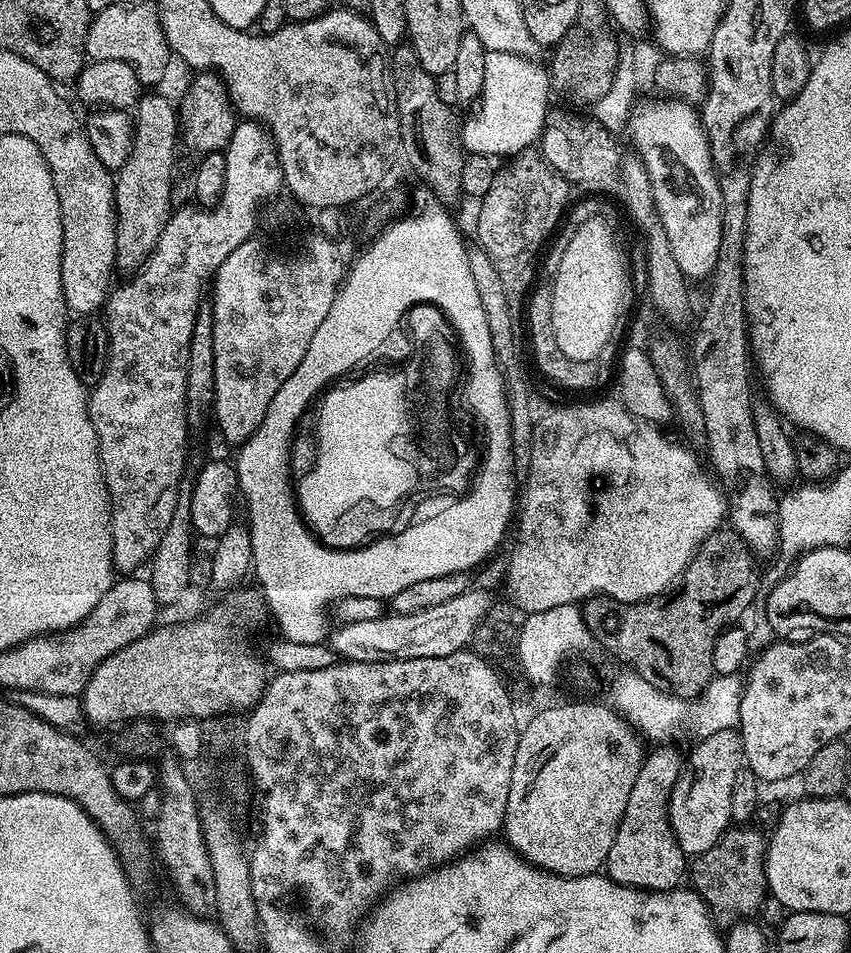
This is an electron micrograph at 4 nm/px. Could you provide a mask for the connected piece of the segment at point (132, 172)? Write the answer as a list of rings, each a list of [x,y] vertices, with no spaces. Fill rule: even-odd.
[[[141,95],[134,109],[130,158],[115,173],[113,206],[116,209],[117,269],[139,269],[154,250],[162,230],[171,216],[172,171],[176,168],[178,148],[178,108],[164,96]]]

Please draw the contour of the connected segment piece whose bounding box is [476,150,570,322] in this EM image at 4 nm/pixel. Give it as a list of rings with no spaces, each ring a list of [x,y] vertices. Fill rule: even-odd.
[[[525,150],[517,152],[497,167],[494,183],[478,202],[478,248],[489,256],[498,270],[503,289],[506,290],[507,309],[515,322],[525,315],[526,297],[533,287],[532,275],[536,272],[532,263],[535,262],[544,239],[546,244],[549,237],[557,231],[566,212],[564,207],[568,204],[568,192],[568,181],[544,160],[539,151]]]

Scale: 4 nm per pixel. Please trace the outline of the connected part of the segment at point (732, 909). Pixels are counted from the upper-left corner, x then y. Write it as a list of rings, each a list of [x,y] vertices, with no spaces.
[[[732,826],[724,838],[714,842],[710,850],[693,859],[690,864],[691,887],[699,892],[708,905],[713,921],[720,926],[731,926],[755,917],[766,895],[768,879],[764,873],[765,833],[752,826]]]

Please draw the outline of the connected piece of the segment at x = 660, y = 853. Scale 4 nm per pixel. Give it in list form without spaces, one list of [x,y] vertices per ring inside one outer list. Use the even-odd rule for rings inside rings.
[[[655,747],[658,749],[645,755],[642,770],[638,770],[638,779],[626,801],[626,814],[622,814],[622,822],[618,822],[614,846],[610,846],[606,874],[623,888],[670,892],[681,887],[683,880],[680,879],[686,876],[686,857],[678,846],[678,838],[668,817],[672,791],[682,771],[682,756],[668,747]]]

